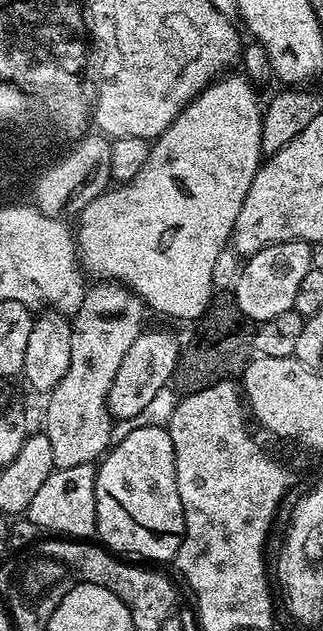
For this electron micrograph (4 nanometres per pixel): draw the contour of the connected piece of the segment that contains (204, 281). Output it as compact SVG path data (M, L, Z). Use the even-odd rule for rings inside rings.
M228 73L217 78L207 89L199 91L185 105L182 113L178 113L178 117L174 117L172 124L149 146L148 156L142 165L142 169L138 169L138 173L131 181L103 191L94 201L90 201L90 205L82 208L78 216L80 231L78 227L74 238L78 248L78 259L83 270L89 276L91 276L90 274L97 275L95 277L97 280L115 281L125 285L141 300L145 308L152 310L153 307L154 310L161 311L162 314L169 315L172 319L199 320L204 310L208 308L209 303L212 302L214 298L212 278L216 275L216 262L220 259L220 250L226 247L226 244L232 238L238 209L242 209L242 201L246 201L246 193L250 193L250 185L254 181L256 171L260 168L262 162L262 121L264 120L264 112L262 110L262 99L260 103L261 92L243 74L232 74L236 73Z

